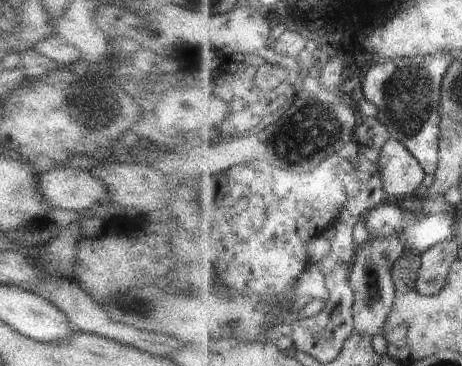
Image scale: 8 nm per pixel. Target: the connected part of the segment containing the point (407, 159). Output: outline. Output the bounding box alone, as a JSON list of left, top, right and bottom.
[379,139,427,202]

